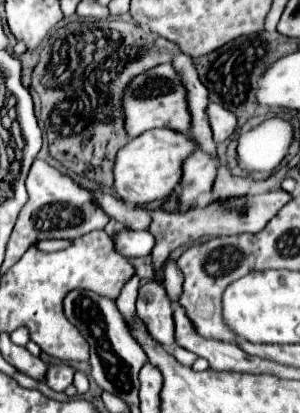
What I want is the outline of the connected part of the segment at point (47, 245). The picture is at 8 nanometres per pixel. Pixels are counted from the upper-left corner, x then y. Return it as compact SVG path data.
M42 240L42 242L36 244L36 248L42 250L42 252L54 252L54 250L60 250L60 248L66 248L66 246L70 246L68 240Z

